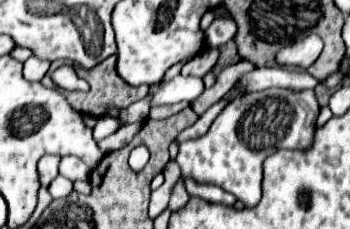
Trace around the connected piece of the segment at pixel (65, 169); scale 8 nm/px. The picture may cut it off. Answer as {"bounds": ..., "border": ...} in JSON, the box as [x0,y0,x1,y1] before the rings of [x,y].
{"bounds":[59,156,91,182],"border":[[[65,156],[61,158],[61,164],[59,164],[59,174],[69,178],[71,182],[75,180],[89,180],[89,174],[91,170],[75,156]]]}

